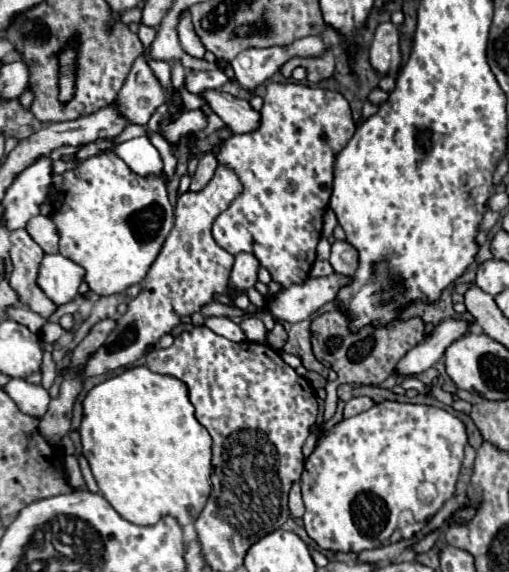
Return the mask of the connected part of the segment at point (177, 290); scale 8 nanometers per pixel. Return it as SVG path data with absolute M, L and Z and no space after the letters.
M219 166L205 190L197 194L185 192L177 200L173 230L147 272L145 288L137 298L129 302L129 310L119 318L119 324L107 336L105 346L101 346L87 358L87 362L79 370L81 378L99 376L123 366L131 366L145 354L149 346L157 344L163 334L169 334L171 328L179 324L181 316L199 312L203 304L213 300L215 292L227 294L229 270L233 268L235 258L233 254L217 246L211 236L211 226L213 220L229 208L229 202L233 202L237 194L241 194L239 178L231 170L225 170L225 166Z

